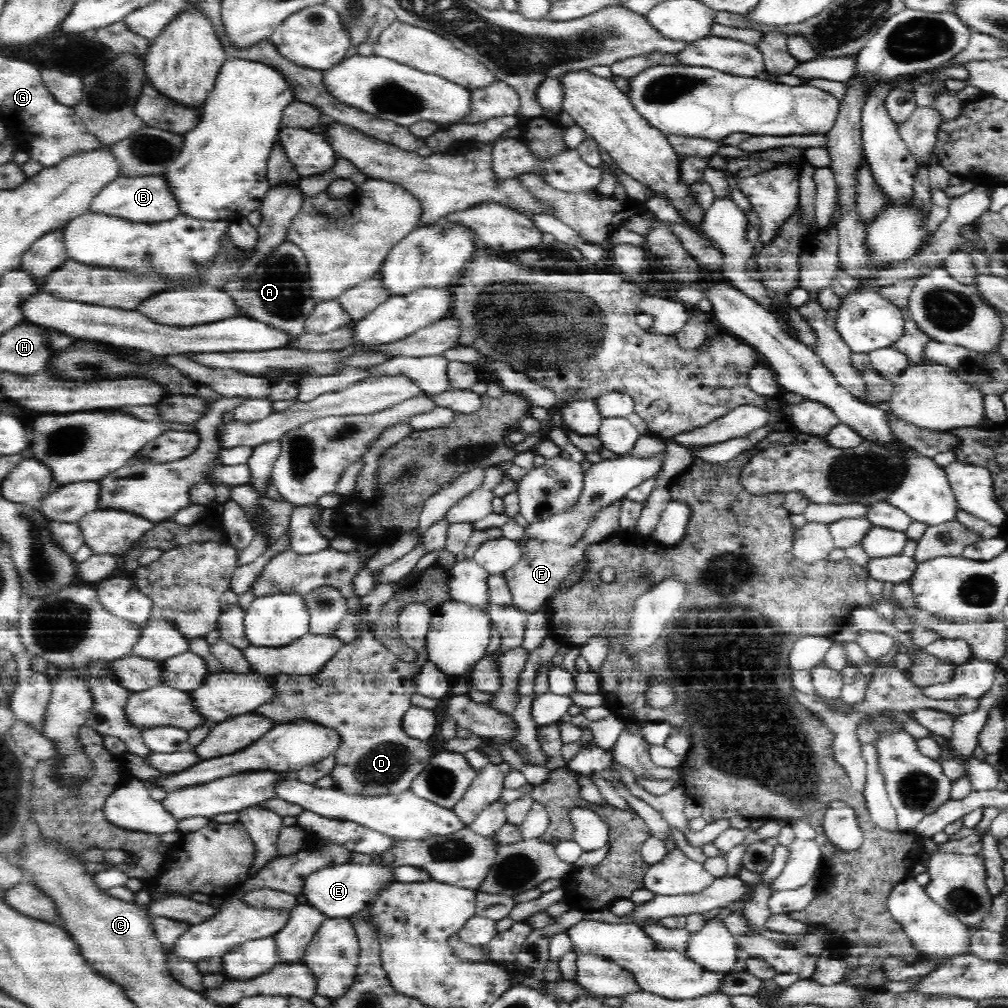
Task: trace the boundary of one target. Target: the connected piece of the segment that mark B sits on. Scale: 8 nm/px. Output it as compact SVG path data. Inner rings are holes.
M163 175L120 176L107 184L92 199L89 210L103 215L118 215L123 219L136 223L161 223L172 220L180 214L170 187L166 186Z

